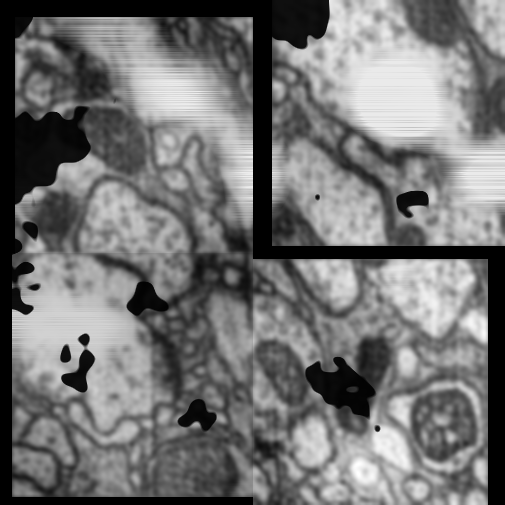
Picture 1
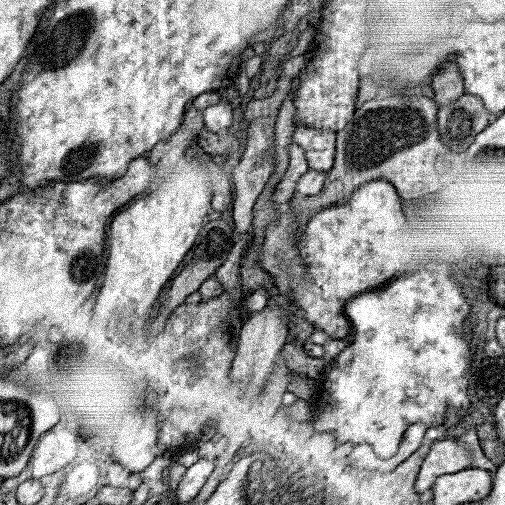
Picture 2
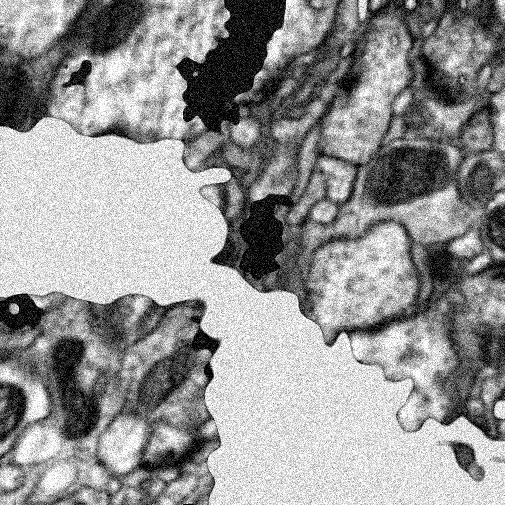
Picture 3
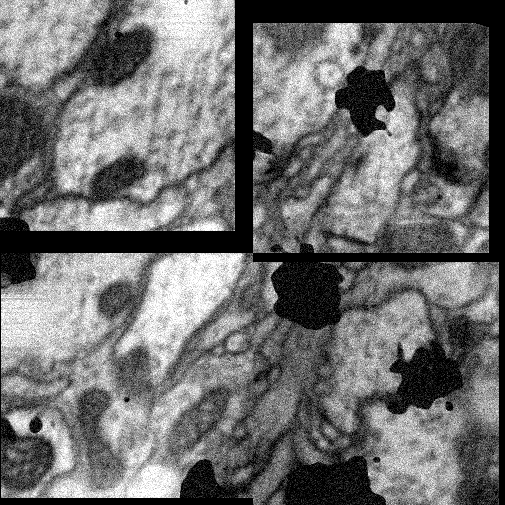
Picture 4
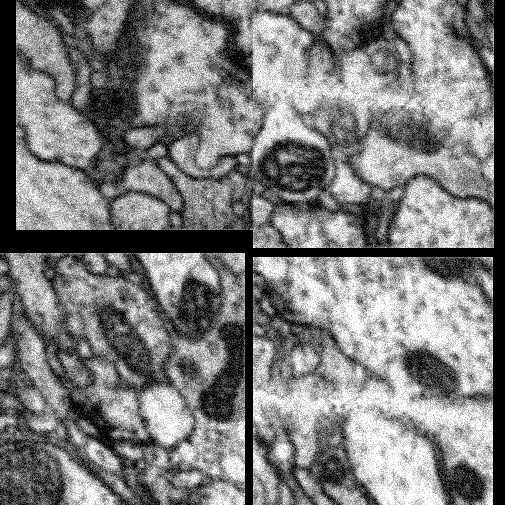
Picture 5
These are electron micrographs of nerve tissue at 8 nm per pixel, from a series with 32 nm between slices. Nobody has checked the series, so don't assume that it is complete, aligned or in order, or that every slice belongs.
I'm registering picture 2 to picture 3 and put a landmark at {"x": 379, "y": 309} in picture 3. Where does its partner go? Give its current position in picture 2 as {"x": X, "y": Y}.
{"x": 382, "y": 270}

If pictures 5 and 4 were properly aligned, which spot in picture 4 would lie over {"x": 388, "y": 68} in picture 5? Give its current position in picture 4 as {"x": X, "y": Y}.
{"x": 422, "y": 200}

